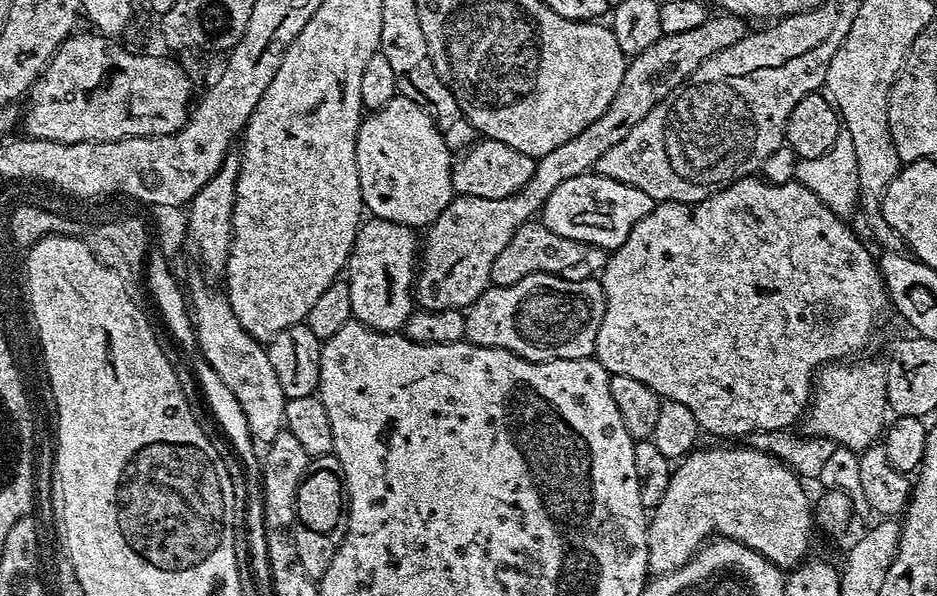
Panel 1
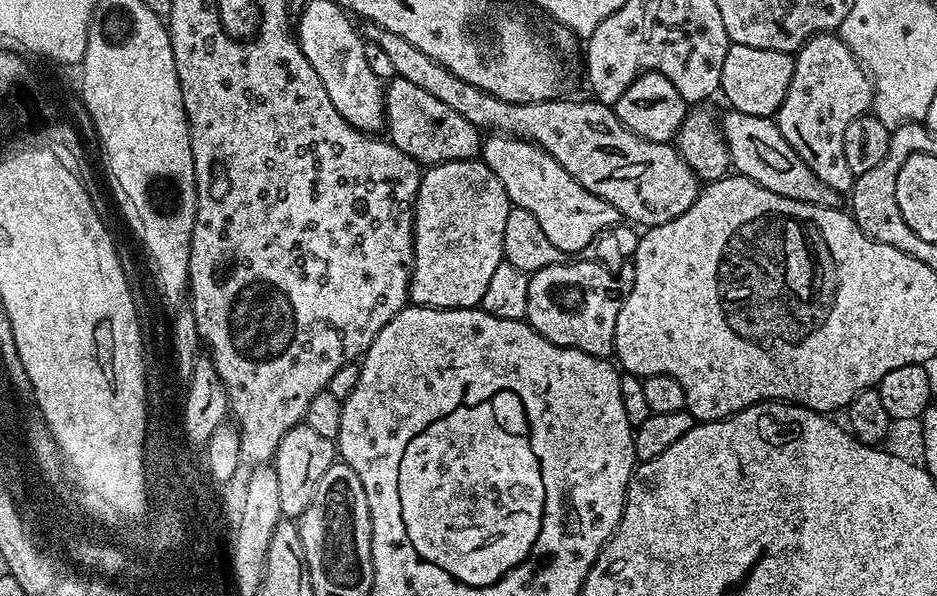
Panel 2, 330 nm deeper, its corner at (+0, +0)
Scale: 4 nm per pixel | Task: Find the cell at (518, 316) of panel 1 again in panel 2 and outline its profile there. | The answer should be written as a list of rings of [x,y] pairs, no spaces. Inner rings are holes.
[[[591,258],[577,264],[561,262],[546,266],[528,277],[526,322],[542,338],[563,348],[576,348],[591,356],[608,358],[613,355],[614,326],[622,299],[616,293],[616,280],[603,263]]]

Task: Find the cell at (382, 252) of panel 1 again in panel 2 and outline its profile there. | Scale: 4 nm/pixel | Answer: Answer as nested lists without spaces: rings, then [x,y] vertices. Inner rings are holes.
[[[483,159],[431,165],[421,175],[412,213],[412,281],[408,299],[422,308],[475,308],[504,259],[510,201]]]

